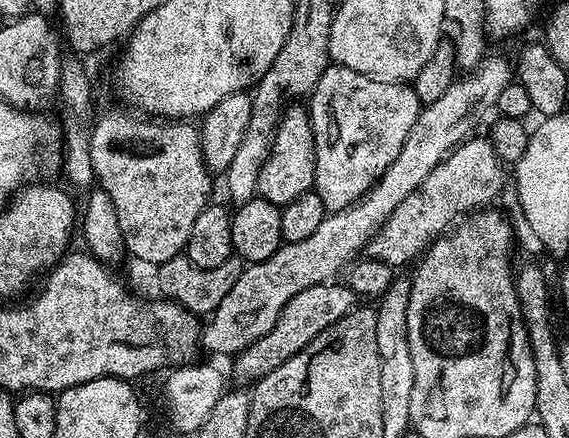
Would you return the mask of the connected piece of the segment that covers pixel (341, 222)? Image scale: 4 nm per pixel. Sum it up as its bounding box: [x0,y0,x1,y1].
[201,53,512,357]

